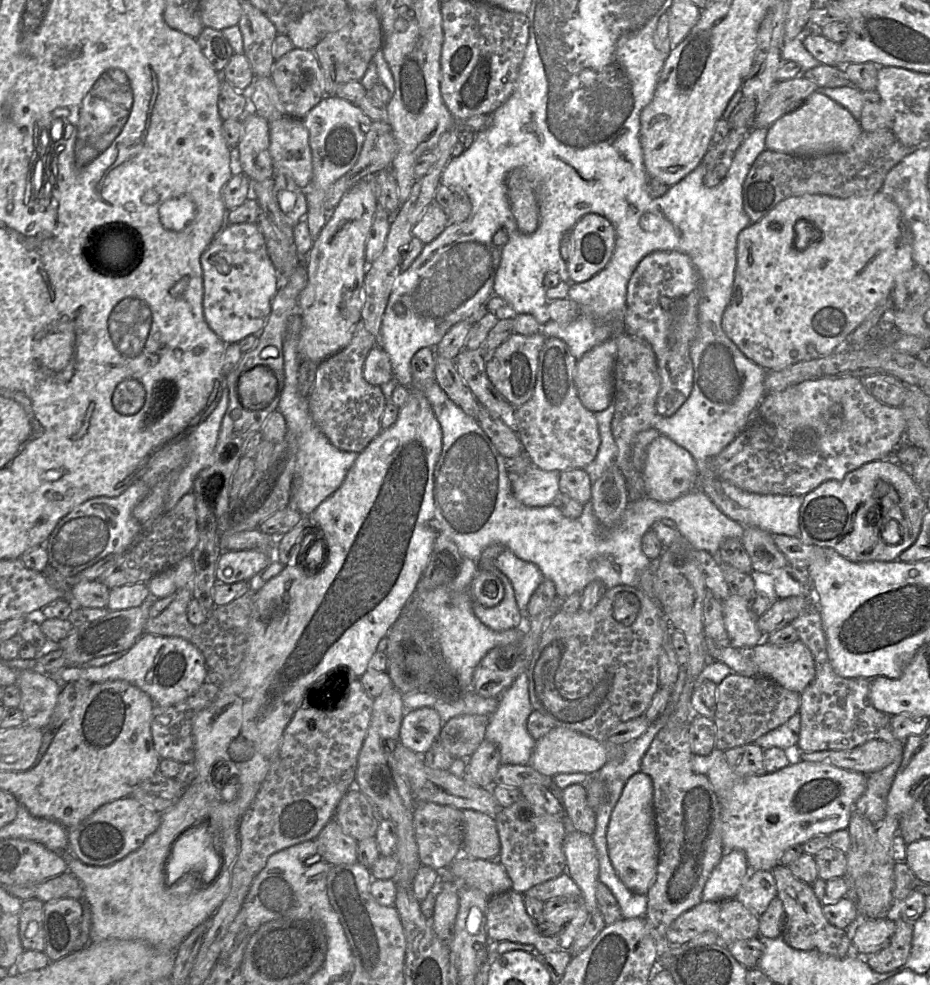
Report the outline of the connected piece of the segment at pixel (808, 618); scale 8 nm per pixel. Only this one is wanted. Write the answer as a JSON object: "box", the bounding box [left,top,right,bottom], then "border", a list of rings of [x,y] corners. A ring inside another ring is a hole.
{"box":[791,606,899,752],"border":[[[818,606],[809,607],[791,624],[801,641],[810,651],[815,677],[800,693],[798,713],[800,731],[797,749],[801,752],[849,750],[870,740],[888,743],[899,741],[891,728],[891,716],[875,709],[869,700],[870,681],[865,678],[844,678],[833,670],[827,652],[827,640]]]}

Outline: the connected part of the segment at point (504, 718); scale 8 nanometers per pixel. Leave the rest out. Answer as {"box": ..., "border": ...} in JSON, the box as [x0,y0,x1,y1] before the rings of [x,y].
{"box":[485,672,536,765],"border":[[[522,672],[517,676],[511,686],[499,696],[498,707],[490,715],[490,722],[486,729],[485,739],[496,744],[500,750],[500,763],[512,765],[526,765],[529,763],[536,740],[527,730],[527,720],[534,710],[528,687],[528,675]]]}

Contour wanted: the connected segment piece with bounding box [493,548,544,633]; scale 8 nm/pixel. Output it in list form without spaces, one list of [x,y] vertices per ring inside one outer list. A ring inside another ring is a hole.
[[[507,548],[497,556],[493,564],[508,577],[513,586],[515,599],[522,616],[517,628],[526,633],[530,619],[527,613],[528,602],[544,576],[534,563],[518,558]]]

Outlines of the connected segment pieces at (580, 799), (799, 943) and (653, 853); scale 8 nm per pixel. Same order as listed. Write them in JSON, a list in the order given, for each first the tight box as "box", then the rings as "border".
[{"box":[561,784,596,835],"border":[[[574,784],[561,790],[563,806],[571,825],[578,832],[593,835],[596,828],[596,813],[589,806],[585,787]]]},{"box":[771,864,852,958],"border":[[[777,864],[771,870],[776,883],[777,897],[784,908],[784,925],[781,938],[790,947],[802,951],[815,951],[829,956],[844,958],[851,951],[852,929],[840,929],[830,924],[823,915],[822,905],[812,884],[797,879],[787,866]]]},{"box":[607,771,658,895],"border":[[[638,771],[626,782],[607,828],[609,858],[616,874],[633,893],[647,895],[656,880],[658,845],[653,811],[653,783],[649,775]]]}]

